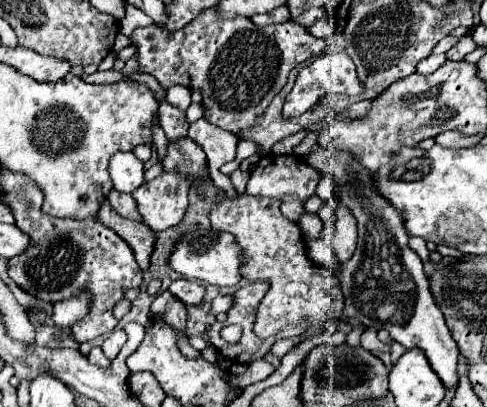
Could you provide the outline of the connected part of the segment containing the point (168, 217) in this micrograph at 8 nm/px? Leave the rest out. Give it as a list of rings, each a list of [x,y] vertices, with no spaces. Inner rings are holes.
[[[162,172],[158,178],[142,184],[132,196],[138,202],[144,224],[154,232],[176,226],[188,208],[188,190],[192,178],[188,174]]]

